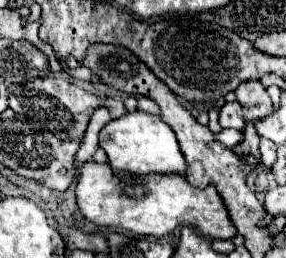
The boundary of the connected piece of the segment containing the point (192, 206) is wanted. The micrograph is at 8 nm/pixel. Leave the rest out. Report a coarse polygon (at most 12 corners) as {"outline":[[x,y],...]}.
{"outline":[[85,162],[75,196],[97,226],[155,238],[237,234],[217,190]]}

